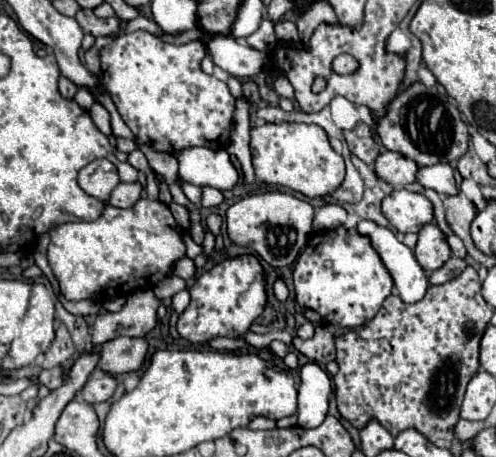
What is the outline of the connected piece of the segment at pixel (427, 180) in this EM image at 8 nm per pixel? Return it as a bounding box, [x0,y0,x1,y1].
[416,164,462,196]

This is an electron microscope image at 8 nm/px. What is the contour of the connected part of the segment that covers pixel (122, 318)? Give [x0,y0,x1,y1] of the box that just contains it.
[92,290,160,346]

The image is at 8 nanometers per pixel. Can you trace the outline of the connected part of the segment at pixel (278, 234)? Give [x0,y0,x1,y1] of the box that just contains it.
[226,192,314,268]

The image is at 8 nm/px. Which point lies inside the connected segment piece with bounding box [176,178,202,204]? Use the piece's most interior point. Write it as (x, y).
(193, 193)

